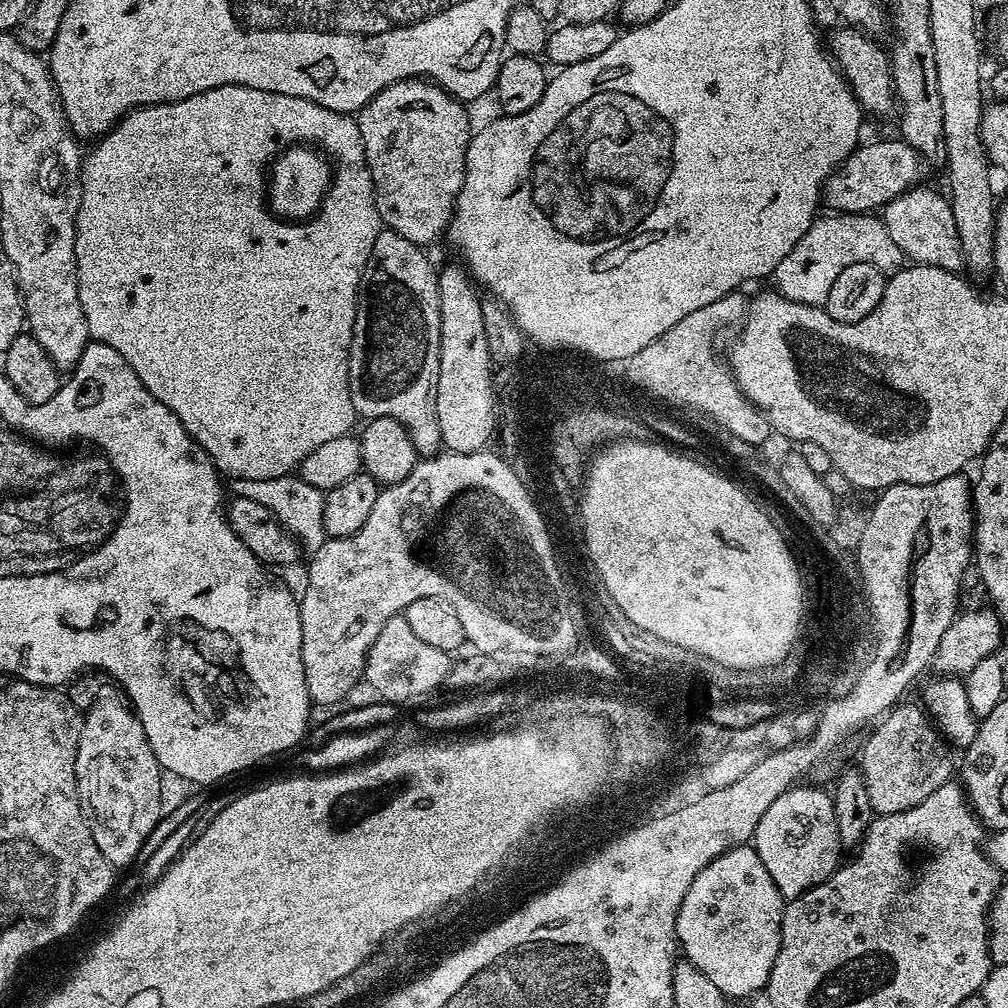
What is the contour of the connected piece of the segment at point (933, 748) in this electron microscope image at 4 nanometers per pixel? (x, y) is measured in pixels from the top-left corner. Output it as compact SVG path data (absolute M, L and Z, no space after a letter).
M897 703L875 725L877 728L869 734L858 761L866 782L866 794L870 794L870 806L873 813L881 816L918 806L918 802L930 798L938 786L949 783L954 776L953 753L928 713L919 703L904 703Z

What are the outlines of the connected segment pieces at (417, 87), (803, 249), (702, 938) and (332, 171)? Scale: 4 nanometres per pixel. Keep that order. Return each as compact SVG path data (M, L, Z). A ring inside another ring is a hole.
M417 78L399 80L386 86L386 90L374 94L356 116L383 227L401 234L417 246L429 246L440 236L442 238L452 220L456 195L464 181L464 155L470 139L468 112L464 108L467 107L461 101L432 83L431 79Z
M827 214L821 215L798 238L798 246L778 262L774 273L775 287L780 295L794 302L827 305L830 286L834 286L834 278L846 270L846 266L854 266L854 262L870 262L878 266L886 274L900 271L905 267L906 257L898 242L890 238L890 230L886 230L883 219L876 214Z
M740 844L714 858L690 882L678 910L676 939L686 959L724 996L752 996L767 985L774 958L778 958L785 903L755 847Z
M302 148L280 150L278 156L270 158L258 168L261 182L259 206L271 220L292 226L305 227L314 218L319 218L328 207L328 196L334 192L341 173L324 154L310 154Z

